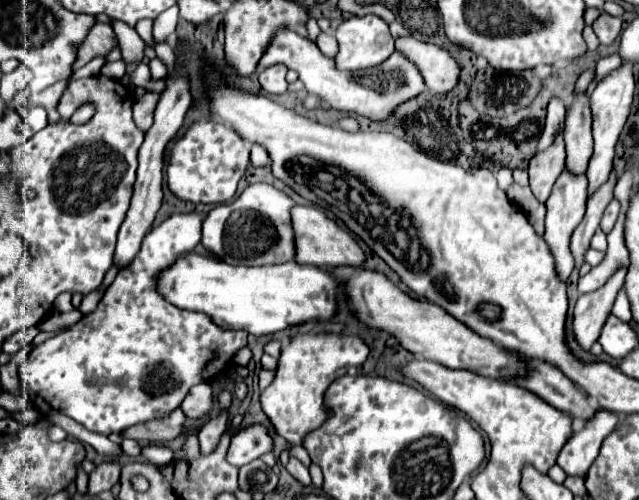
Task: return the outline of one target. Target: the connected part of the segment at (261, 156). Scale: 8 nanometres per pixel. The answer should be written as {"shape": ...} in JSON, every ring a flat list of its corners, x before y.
{"shape":[[253,145,253,149,251,149,251,163,253,163,255,167,267,165,267,163,269,163,269,153,267,153,261,145]]}

